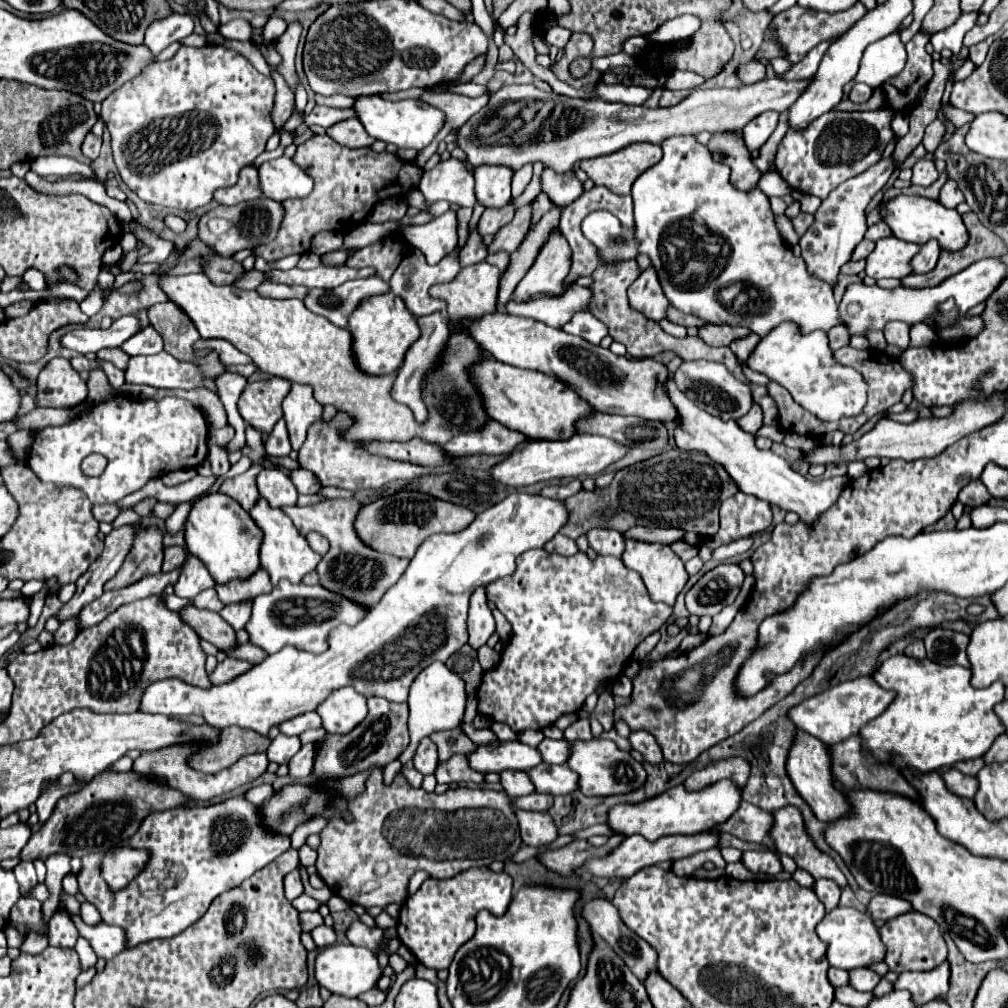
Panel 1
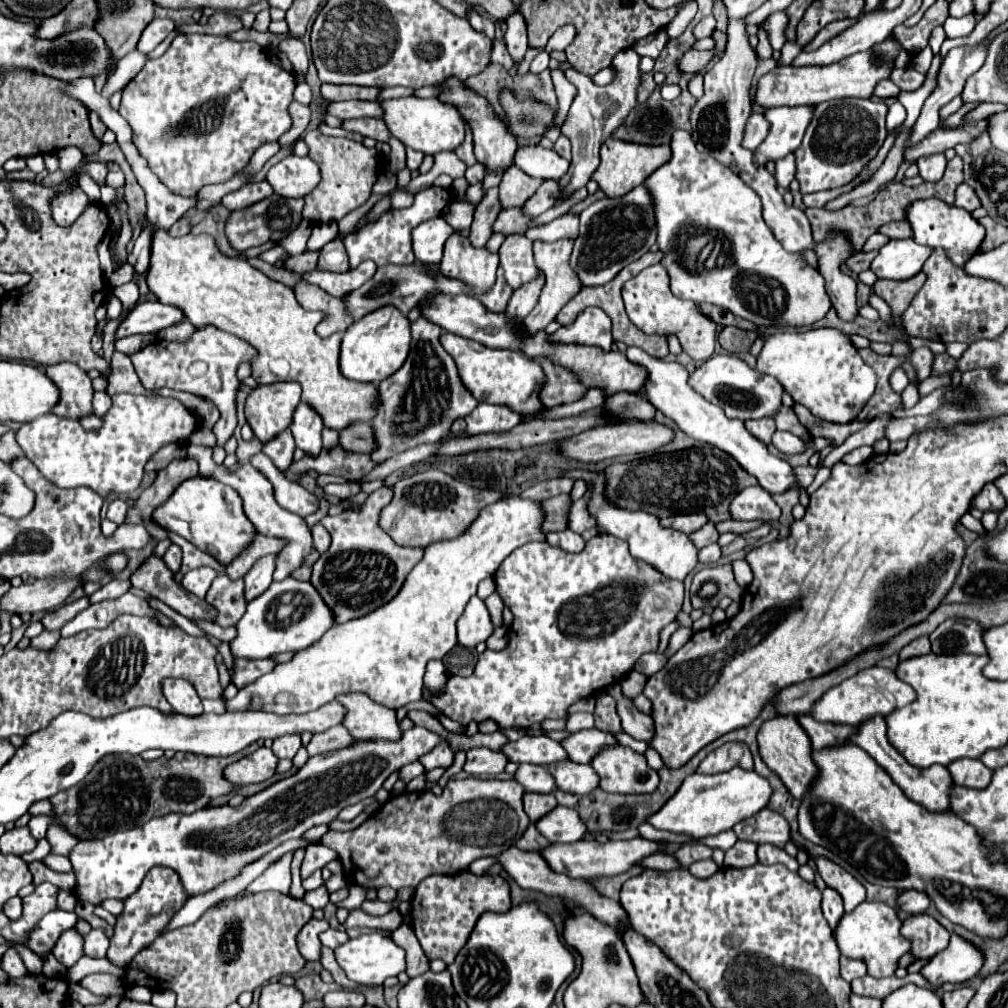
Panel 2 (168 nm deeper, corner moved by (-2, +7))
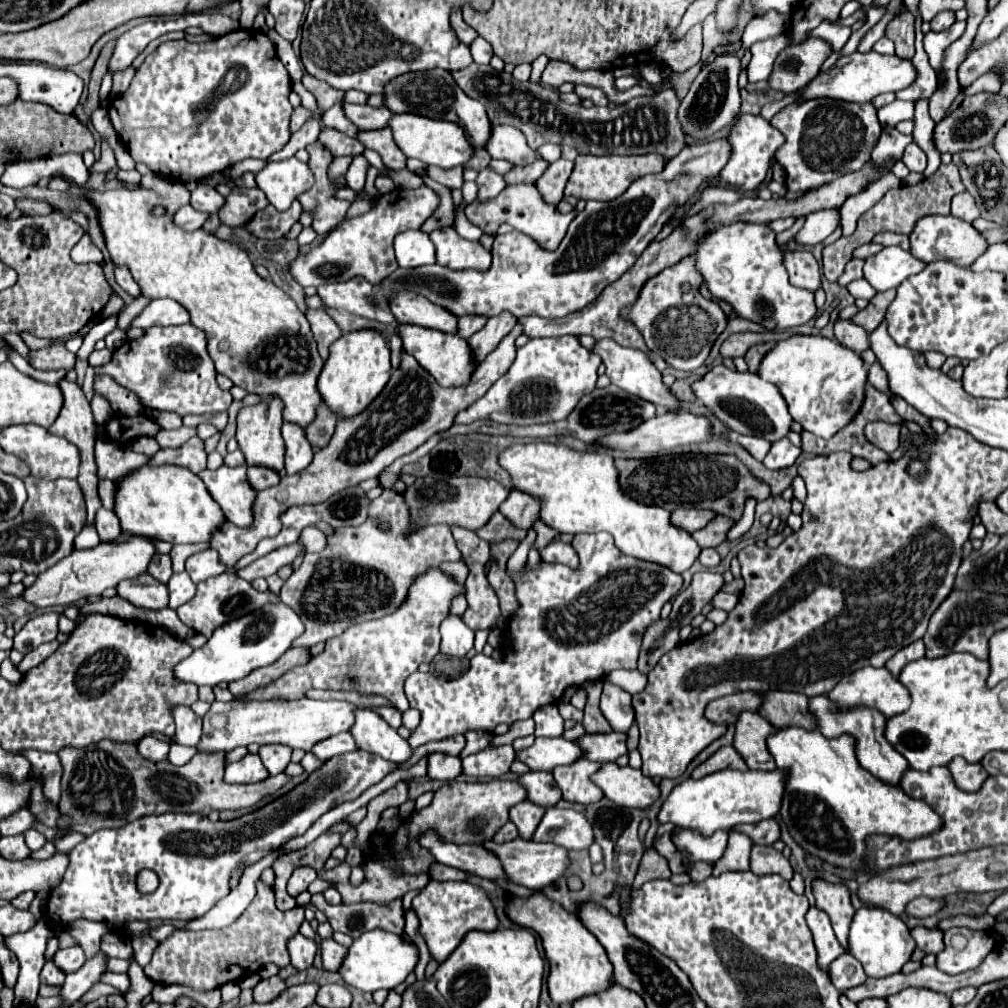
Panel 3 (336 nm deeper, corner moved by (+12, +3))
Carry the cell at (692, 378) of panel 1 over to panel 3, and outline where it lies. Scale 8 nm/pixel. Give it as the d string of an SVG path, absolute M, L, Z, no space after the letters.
M724 365L714 367L710 373L706 373L700 381L692 385L696 397L700 403L704 403L728 429L742 433L742 435L754 435L762 437L770 443L776 443L784 439L792 429L792 415L788 413L788 405L776 389L776 385L760 379L756 373L740 373L732 371Z

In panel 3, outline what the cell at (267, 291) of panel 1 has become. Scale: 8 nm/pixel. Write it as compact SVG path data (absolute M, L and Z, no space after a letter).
M308 309L306 317L310 321L314 339L318 341L318 351L320 351L322 359L326 359L328 357L328 347L342 335L342 331L334 323L334 319L322 309Z

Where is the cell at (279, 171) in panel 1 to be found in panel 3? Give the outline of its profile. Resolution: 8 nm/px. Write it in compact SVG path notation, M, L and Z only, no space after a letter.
M290 157L268 163L262 171L256 173L256 183L278 211L286 211L300 193L312 187L314 175L306 163Z

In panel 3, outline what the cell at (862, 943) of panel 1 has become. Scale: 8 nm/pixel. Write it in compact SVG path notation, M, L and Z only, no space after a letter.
M860 907L850 925L848 946L848 953L862 963L868 977L888 977L900 973L904 963L910 961L916 949L916 941L912 941L910 929L900 917L894 917L882 909Z

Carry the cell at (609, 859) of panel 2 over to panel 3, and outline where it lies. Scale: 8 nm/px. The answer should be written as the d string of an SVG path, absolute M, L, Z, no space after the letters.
M516 839L516 841L508 841L508 843L494 843L494 841L484 841L482 847L490 853L494 853L500 863L502 869L506 873L506 877L516 883L516 885L524 885L532 891L542 889L550 883L554 883L560 875L564 875L566 867L568 867L568 851L554 845L554 843L536 843L536 841L526 841L526 839Z

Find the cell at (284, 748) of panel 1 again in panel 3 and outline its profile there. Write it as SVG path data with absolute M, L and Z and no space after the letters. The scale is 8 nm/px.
M264 745L264 747L260 747L258 755L260 755L264 767L268 769L268 773L270 775L278 775L290 763L292 749L288 749L286 745Z

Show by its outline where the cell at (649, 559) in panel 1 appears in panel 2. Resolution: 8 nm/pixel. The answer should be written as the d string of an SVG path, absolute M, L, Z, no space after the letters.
M570 471L566 473L568 477L574 479L584 479L588 483L594 483L594 493L592 499L588 503L588 511L596 517L598 525L606 531L612 533L614 537L622 539L628 543L630 547L630 555L634 559L646 561L648 565L654 565L654 569L660 569L660 573L664 577L670 577L674 581L684 581L684 577L696 567L698 563L698 549L690 543L688 535L674 531L674 529L664 529L660 527L658 519L650 513L644 511L626 511L626 509L618 509L616 505L612 505L610 501L606 501L604 497L604 473L588 473L588 471Z

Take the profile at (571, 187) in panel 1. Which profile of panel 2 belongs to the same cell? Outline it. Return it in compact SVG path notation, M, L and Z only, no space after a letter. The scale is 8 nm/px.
M538 145L518 147L514 163L530 177L538 177L544 181L560 181L570 167L570 161L562 159L554 149L542 149Z

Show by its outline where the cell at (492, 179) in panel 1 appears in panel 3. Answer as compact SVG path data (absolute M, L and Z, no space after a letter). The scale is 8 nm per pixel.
M430 69L430 71L416 71L416 73L404 73L402 77L394 77L384 85L384 107L388 107L392 113L414 113L414 115L426 115L430 119L448 119L456 121L470 143L476 149L482 149L490 137L492 123L488 121L484 105L480 101L470 99L466 93L460 93L460 87L452 79L452 75L444 69Z

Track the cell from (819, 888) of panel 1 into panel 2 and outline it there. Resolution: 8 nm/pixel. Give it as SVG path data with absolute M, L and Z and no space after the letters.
M826 887L822 893L824 893L824 899L822 899L822 911L824 911L824 917L828 919L830 927L834 929L836 923L840 921L842 913L844 913L842 897L838 897L838 893L834 893L834 889L830 889L830 887Z

